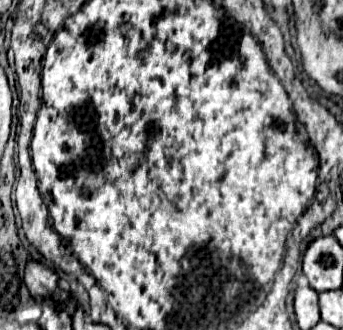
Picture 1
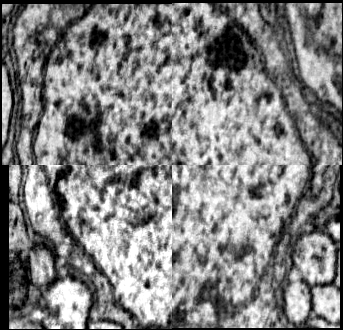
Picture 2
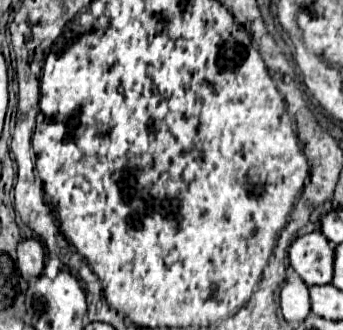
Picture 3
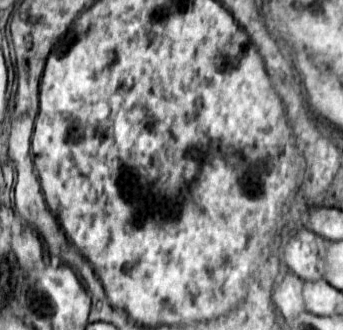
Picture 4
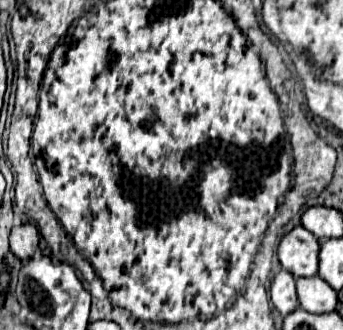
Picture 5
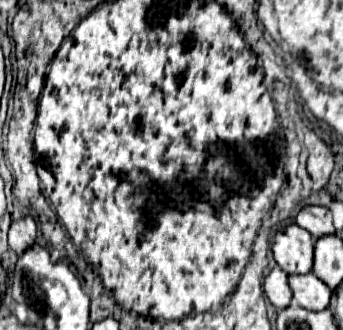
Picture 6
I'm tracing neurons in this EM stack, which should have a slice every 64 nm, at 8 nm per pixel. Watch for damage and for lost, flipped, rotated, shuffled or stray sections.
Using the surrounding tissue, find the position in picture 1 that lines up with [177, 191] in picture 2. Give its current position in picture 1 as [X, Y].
[180, 194]

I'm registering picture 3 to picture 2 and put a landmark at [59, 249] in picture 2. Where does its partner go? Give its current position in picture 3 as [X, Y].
[51, 251]

